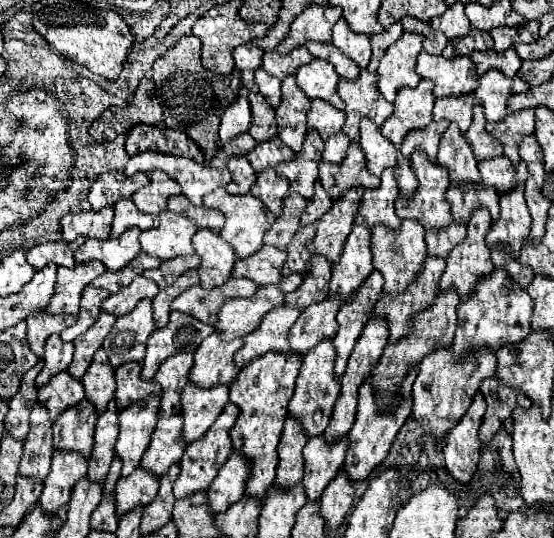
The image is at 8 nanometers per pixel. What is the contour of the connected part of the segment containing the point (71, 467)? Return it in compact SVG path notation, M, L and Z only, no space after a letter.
M54 452L50 474L44 480L40 506L48 514L56 514L60 506L66 506L78 480L86 476L86 458L74 452Z

